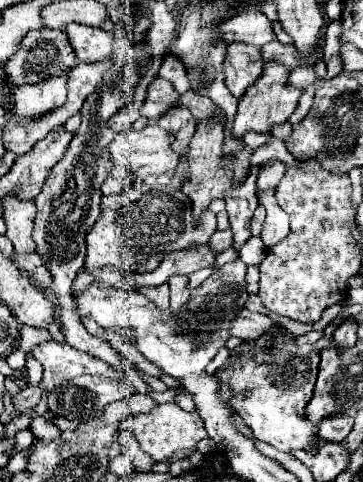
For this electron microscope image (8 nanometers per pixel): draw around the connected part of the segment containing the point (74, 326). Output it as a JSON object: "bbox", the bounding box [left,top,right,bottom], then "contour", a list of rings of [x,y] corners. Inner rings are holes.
{"bbox":[32,59,150,393],"contour":[[[116,59],[112,69],[106,71],[104,79],[94,89],[94,93],[84,101],[84,105],[80,109],[82,125],[76,131],[66,155],[56,163],[56,167],[52,169],[52,173],[48,175],[48,179],[44,183],[40,195],[36,197],[38,215],[34,221],[32,239],[36,243],[36,253],[44,259],[44,265],[48,267],[48,271],[52,275],[52,285],[44,291],[44,297],[54,305],[54,317],[60,325],[60,331],[66,337],[66,343],[70,347],[82,351],[82,353],[88,353],[96,359],[102,359],[104,363],[116,367],[118,371],[124,371],[126,381],[132,383],[132,387],[138,393],[148,393],[150,387],[140,379],[140,373],[126,369],[122,365],[120,355],[110,345],[106,345],[102,339],[90,335],[84,329],[80,315],[76,315],[76,299],[70,295],[72,281],[74,281],[76,273],[80,271],[80,267],[84,265],[86,235],[94,227],[94,223],[102,217],[100,185],[108,177],[108,151],[106,151],[106,147],[108,147],[110,139],[122,129],[122,123],[120,123],[120,117],[124,111],[122,107],[128,107],[128,115],[132,115],[130,109],[134,109],[132,103],[128,103],[128,81],[126,79],[128,79],[128,73],[124,75],[124,65],[118,63],[118,59]],[[102,101],[114,103],[114,113],[102,111]]]}

